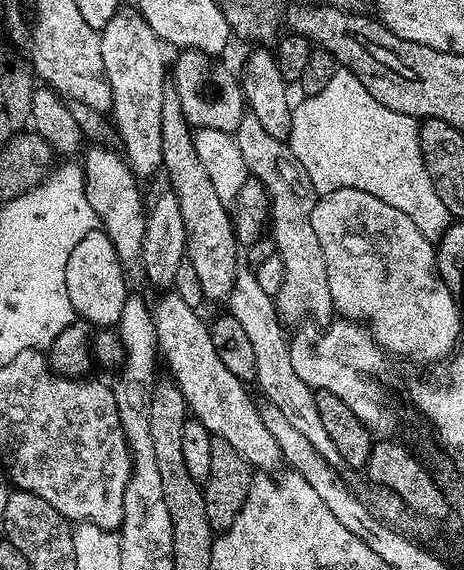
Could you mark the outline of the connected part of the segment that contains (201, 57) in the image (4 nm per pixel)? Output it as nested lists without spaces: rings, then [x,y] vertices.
[[[181,49],[176,63],[171,63],[176,72],[174,85],[178,92],[178,100],[182,104],[184,119],[192,128],[214,128],[218,132],[235,135],[238,124],[242,124],[246,113],[244,89],[240,87],[240,79],[231,74],[220,63],[219,57],[207,54],[202,50]]]

